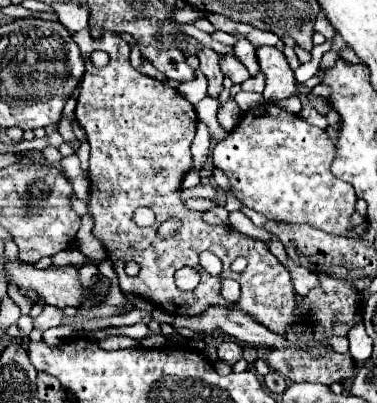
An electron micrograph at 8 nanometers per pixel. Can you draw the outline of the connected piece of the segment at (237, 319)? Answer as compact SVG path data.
M209 306L205 314L199 316L175 316L172 324L175 330L191 328L195 332L211 332L221 328L225 334L237 338L245 344L267 346L267 348L283 348L285 338L261 326L255 318L249 318L243 310L237 308L223 308L223 306Z

